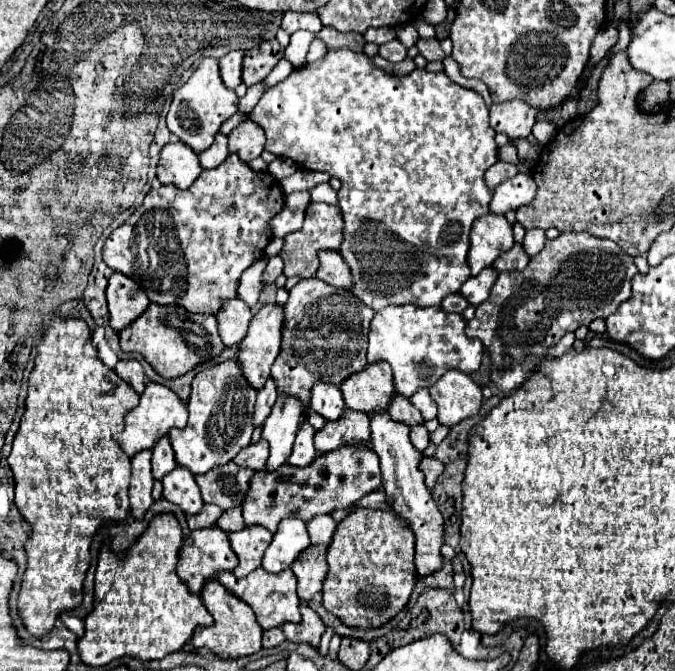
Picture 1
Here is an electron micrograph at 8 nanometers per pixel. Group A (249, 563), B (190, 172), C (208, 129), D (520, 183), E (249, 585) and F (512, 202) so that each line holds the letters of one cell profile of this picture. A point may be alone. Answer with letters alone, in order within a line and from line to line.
A
B
C
D F
E

